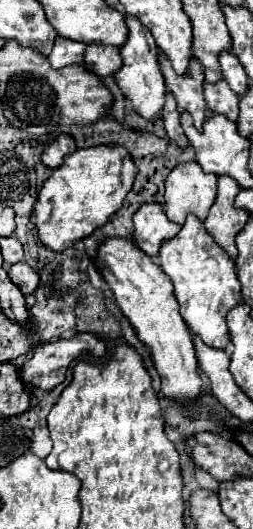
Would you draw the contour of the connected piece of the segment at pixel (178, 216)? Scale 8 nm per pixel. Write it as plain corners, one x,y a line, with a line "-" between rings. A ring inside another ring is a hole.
190,161
190,163
180,163
176,165
170,175
166,177
166,193
164,193
164,211
168,215
170,221
182,225
186,215
188,213
194,213
196,217
200,217
202,221
206,219
206,213
208,209
212,207
214,203
214,197
216,197
216,181
218,177
212,175
212,173
204,173
200,169
200,165
196,161

